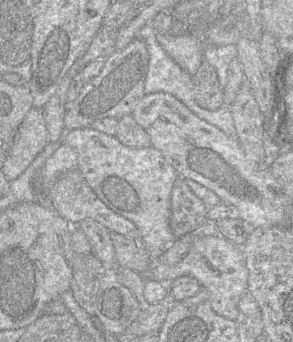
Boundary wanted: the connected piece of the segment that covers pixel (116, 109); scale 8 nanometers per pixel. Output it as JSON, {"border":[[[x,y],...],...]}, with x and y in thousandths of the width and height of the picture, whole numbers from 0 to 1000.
{"border":[[[464,111],[416,146],[386,149],[365,167],[358,190],[338,219],[287,246],[266,284],[239,304],[225,301],[218,339],[222,380],[307,371],[317,357],[358,342],[410,348],[447,333],[468,301],[495,281],[495,231],[505,205],[509,158],[488,117]]]}

